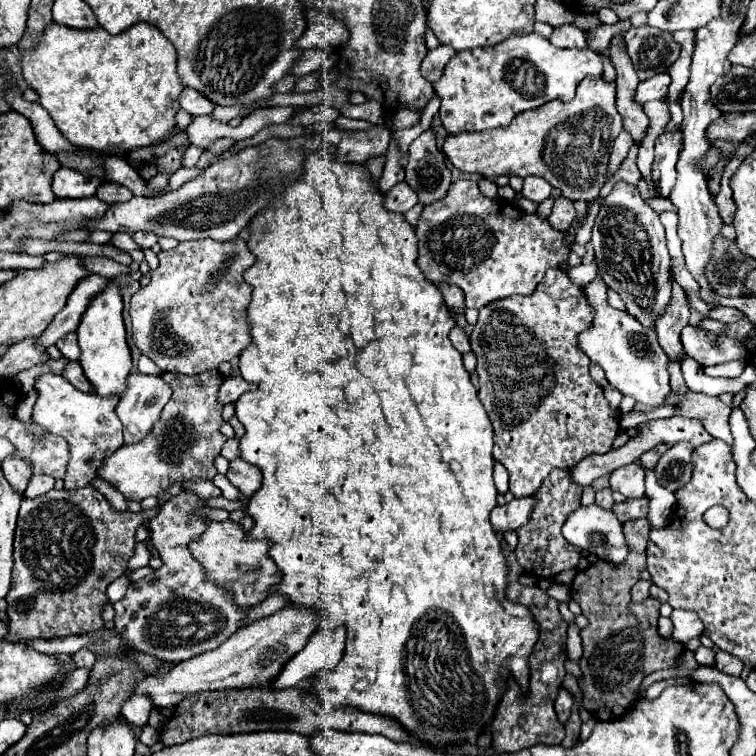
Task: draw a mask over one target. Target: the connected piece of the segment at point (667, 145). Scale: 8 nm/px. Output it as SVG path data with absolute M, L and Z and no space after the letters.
M676 131L674 135L670 133L662 133L660 137L656 137L656 165L654 165L654 183L658 185L662 197L668 197L674 183L676 183L676 159L682 147L682 139L680 139L680 131Z

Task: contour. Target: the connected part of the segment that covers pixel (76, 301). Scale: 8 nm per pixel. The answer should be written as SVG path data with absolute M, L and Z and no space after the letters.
M91 274L84 277L84 281L80 279L72 291L72 295L68 297L66 307L54 317L54 321L48 325L48 329L42 333L42 343L44 347L54 345L60 337L64 337L66 333L76 331L80 315L84 313L84 307L88 305L88 299L92 299L92 293L96 293L100 287L104 287L104 283L108 283L106 277Z

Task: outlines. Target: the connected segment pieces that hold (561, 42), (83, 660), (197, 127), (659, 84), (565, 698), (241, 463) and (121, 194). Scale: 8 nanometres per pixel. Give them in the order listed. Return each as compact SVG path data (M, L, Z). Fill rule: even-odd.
M560 25L554 29L550 41L556 47L586 47L586 33L582 29L578 29L576 25Z
M84 647L84 649L80 649L78 653L72 655L72 663L74 663L76 667L84 667L84 669L92 671L92 667L94 667L94 663L96 663L96 657L92 655L92 651L88 651L88 649Z
M210 115L206 117L194 117L192 123L184 129L190 143L208 149L208 145L218 137L232 137L232 127L228 123L218 123Z
M660 73L660 75L654 75L652 79L640 81L638 89L636 89L636 101L644 105L646 101L666 99L668 85L670 85L670 75L668 73Z
M560 687L558 697L556 697L556 703L554 703L554 707L556 707L556 715L558 715L558 721L560 721L560 723L566 723L566 721L568 721L572 703L574 703L572 695L570 695L564 687Z
M234 459L230 461L230 469L226 473L230 483L240 489L244 497L252 497L254 491L262 487L262 473L258 467L246 463L244 459Z
M102 183L96 191L96 197L100 201L112 205L112 203L126 203L128 199L134 197L134 193L128 187L120 185L120 183Z

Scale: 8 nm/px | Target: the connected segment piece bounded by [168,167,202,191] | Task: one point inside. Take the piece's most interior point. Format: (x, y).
(182, 175)

